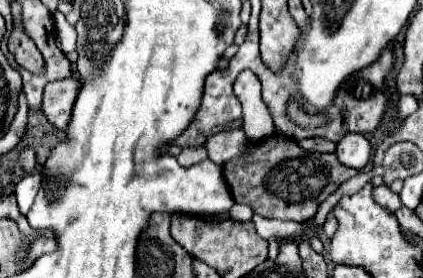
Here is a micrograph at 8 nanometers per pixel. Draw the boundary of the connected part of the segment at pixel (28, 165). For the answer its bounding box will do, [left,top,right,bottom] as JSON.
[19,148,37,174]

